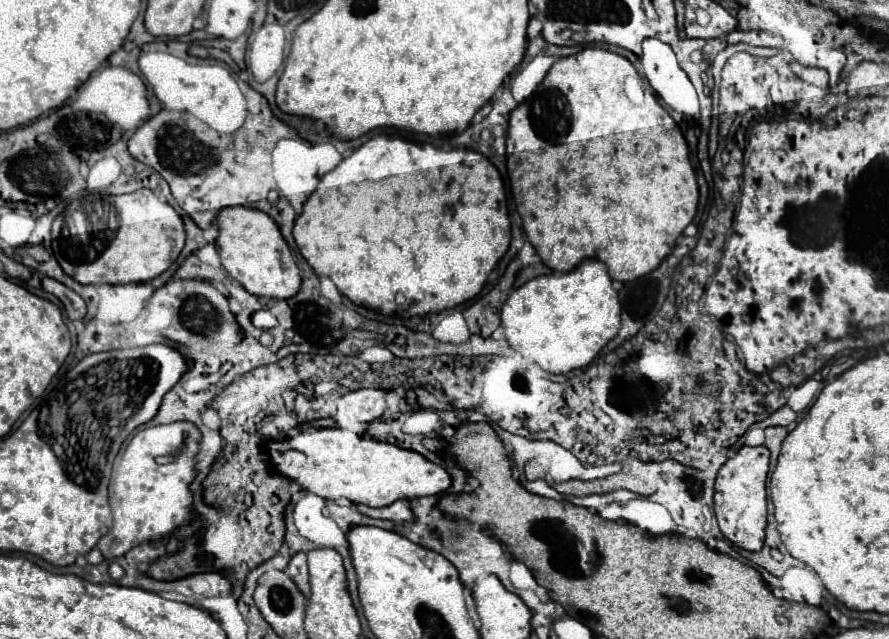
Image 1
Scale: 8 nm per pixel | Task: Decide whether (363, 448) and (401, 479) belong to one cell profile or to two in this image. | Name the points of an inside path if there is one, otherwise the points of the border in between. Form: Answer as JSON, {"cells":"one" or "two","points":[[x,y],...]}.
{"cells":"one","points":[[382,461]]}

